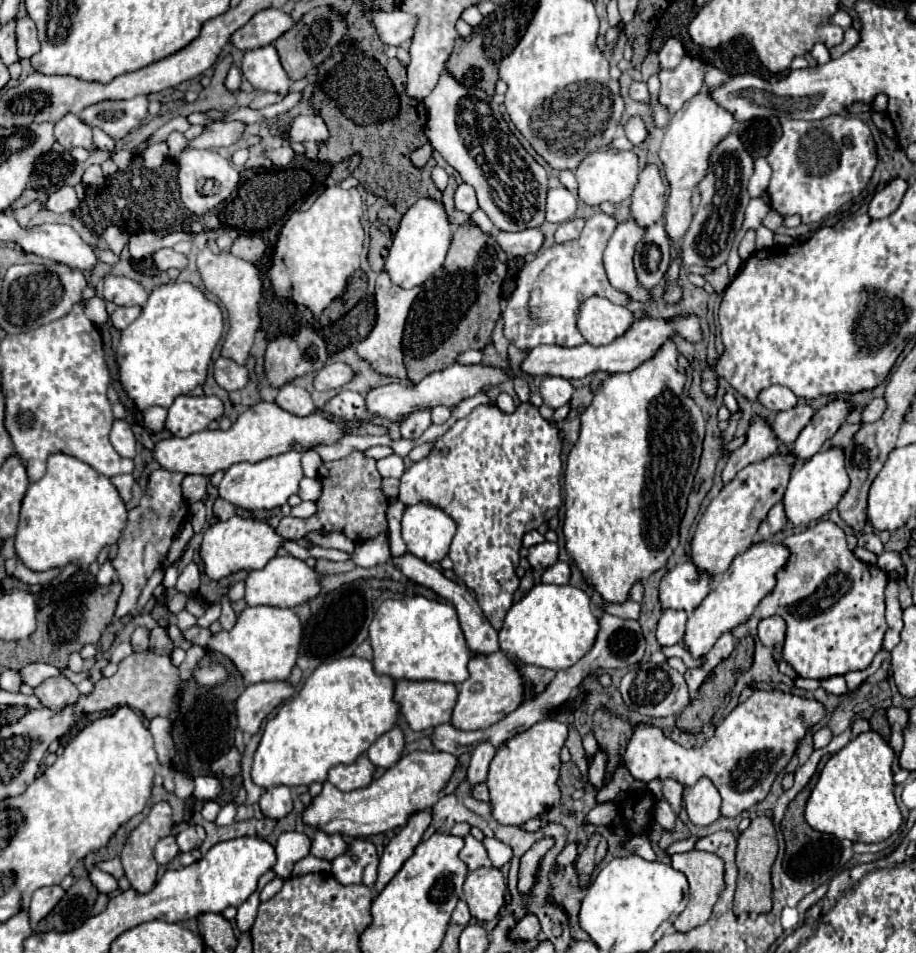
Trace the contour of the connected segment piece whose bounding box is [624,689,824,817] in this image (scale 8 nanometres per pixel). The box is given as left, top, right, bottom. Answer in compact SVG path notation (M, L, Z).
M774 689L772 691L754 691L754 695L748 701L740 703L716 727L714 735L702 747L686 749L686 747L674 743L670 737L666 737L664 731L656 725L634 723L632 725L632 737L630 737L630 741L626 745L626 751L624 751L624 763L630 769L632 777L638 779L638 781L644 781L644 783L650 783L652 779L668 779L670 777L670 779L676 779L682 785L694 785L700 777L708 777L714 783L714 787L720 791L720 797L722 797L720 815L722 817L736 817L742 811L750 809L752 805L760 803L768 795L776 775L788 765L792 753L796 751L798 741L822 717L824 717L824 707L818 701L796 697L796 695L790 695L790 693L780 693L780 691L774 691Z

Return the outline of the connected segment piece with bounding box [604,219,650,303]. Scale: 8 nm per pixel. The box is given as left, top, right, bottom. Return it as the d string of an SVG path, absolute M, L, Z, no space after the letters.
M630 219L620 223L616 231L612 233L608 247L604 251L604 267L606 267L608 281L612 283L612 287L626 293L632 301L640 301L640 303L648 301L650 297L650 291L640 287L634 273L634 265L632 265L634 247L638 239L642 239L642 231L646 229L634 227Z

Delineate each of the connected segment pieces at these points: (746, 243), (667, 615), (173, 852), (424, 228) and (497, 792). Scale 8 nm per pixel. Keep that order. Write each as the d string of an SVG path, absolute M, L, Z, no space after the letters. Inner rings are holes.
M748 231L748 233L744 235L744 239L740 241L738 253L740 253L740 259L742 259L742 261L746 261L746 259L756 251L756 243L754 243L754 239L756 239L756 233L754 233L754 231Z
M664 611L658 629L656 639L660 645L676 645L682 641L686 629L686 613L684 611Z
M168 835L168 837L164 837L164 839L160 839L160 841L156 843L156 847L154 847L154 861L156 861L158 865L166 865L166 863L170 863L178 853L180 853L180 849L178 849L178 845L176 845L176 839L174 839L172 835Z
M418 199L400 221L400 229L388 251L384 271L390 275L392 283L402 289L412 289L424 285L444 263L446 251L452 241L452 225L444 207L434 199Z
M542 719L534 727L524 733L514 735L508 739L490 763L488 771L488 789L490 789L490 803L492 803L492 817L500 825L524 825L528 819L534 819L548 811L550 807L560 803L560 789L558 789L558 771L560 771L560 751L568 737L568 727L556 719Z

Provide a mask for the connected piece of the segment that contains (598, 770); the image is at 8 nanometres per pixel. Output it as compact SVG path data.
M598 749L592 757L586 759L588 759L588 783L592 783L596 791L600 791L603 787L608 757L602 749Z

